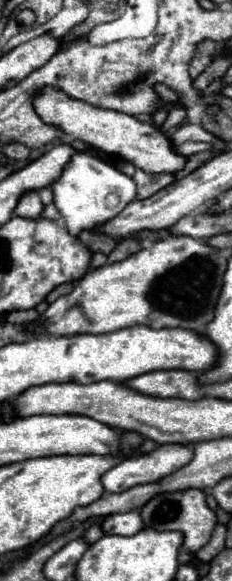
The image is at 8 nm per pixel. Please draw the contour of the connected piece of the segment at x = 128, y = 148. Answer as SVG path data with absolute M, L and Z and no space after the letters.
M44 86L42 90L38 90L32 98L32 106L34 106L34 110L36 110L36 114L40 116L42 122L60 128L64 134L70 134L78 140L84 140L92 148L98 148L106 154L128 160L144 172L150 172L150 174L170 172L170 174L174 174L174 172L184 168L186 158L178 156L174 152L170 136L162 134L158 126L140 122L134 116L122 114L122 112L116 112L116 110L96 108L88 102L70 98L68 94L64 94L62 90L58 90L54 86Z

